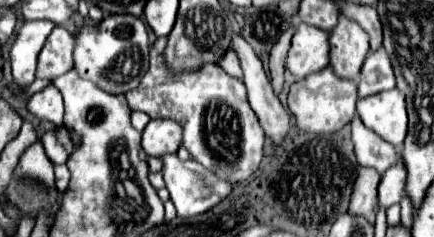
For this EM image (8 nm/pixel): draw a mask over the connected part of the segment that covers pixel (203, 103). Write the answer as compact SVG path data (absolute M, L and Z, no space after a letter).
M158 38L152 44L150 70L138 88L126 92L128 108L146 112L150 118L172 118L180 122L184 128L182 146L188 148L196 162L214 172L220 180L230 184L244 182L256 172L264 146L264 132L254 110L248 106L244 82L224 74L220 66L202 66L192 74L172 74L164 66L164 46L166 38Z

